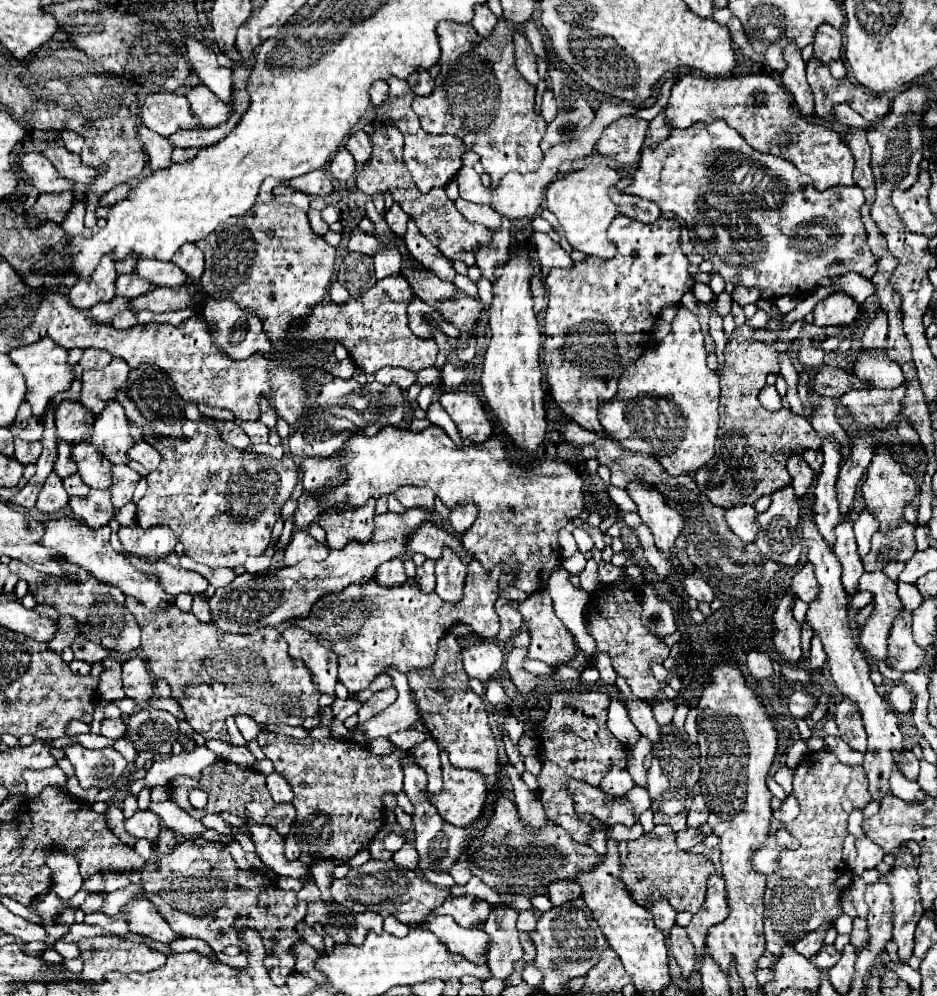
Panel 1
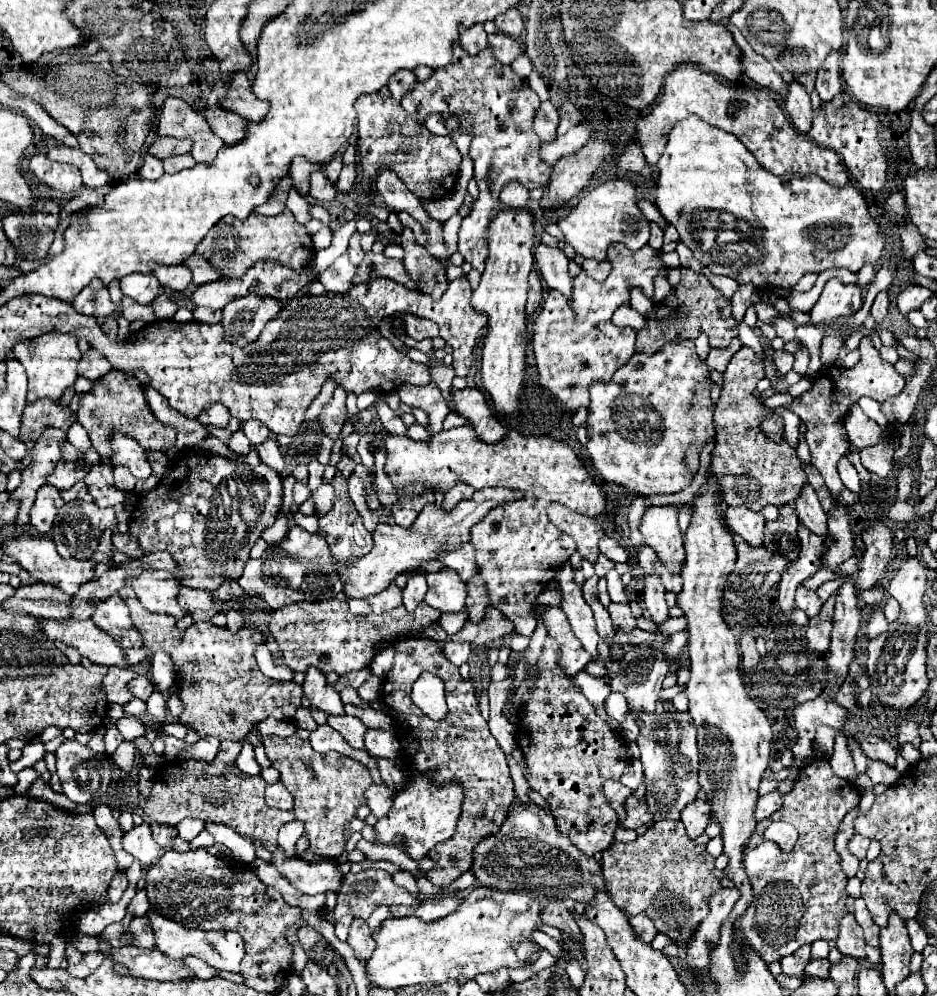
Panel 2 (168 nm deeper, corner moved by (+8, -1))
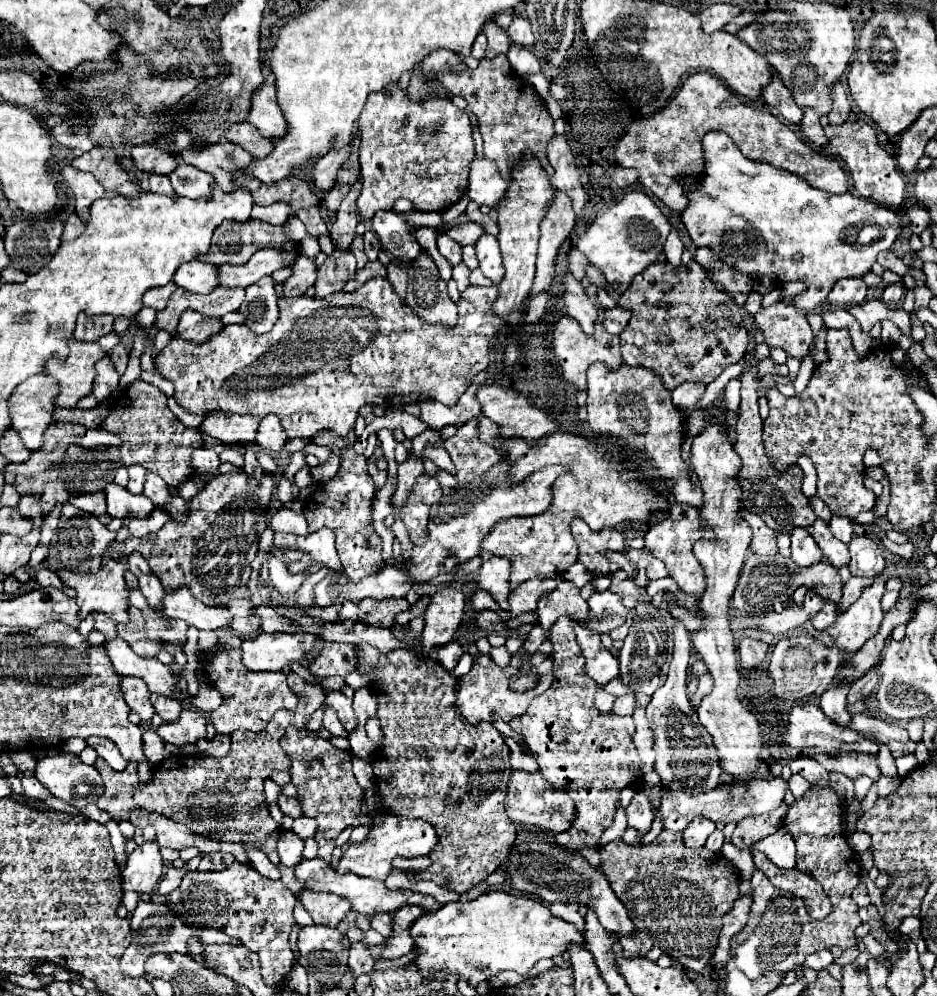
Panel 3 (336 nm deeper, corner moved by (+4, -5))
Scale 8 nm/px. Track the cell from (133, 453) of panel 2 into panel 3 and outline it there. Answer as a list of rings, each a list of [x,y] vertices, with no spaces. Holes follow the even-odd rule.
[[[147,470],[147,478],[145,478],[145,488],[143,488],[143,494],[147,498],[153,500],[153,504],[157,508],[163,508],[169,500],[171,500],[171,494],[167,490],[167,484],[163,482],[163,478],[159,478],[157,474],[151,474]]]

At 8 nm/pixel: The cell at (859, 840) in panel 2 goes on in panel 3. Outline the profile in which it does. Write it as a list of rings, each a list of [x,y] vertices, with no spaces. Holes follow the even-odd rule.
[[[853,832],[853,836],[849,838],[849,846],[855,852],[865,852],[871,848],[871,836],[865,832]]]

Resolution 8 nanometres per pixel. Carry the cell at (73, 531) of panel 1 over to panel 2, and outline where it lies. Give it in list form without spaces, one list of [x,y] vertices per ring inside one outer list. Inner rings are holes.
[[[145,570],[139,578],[127,580],[127,584],[135,590],[141,604],[151,612],[171,614],[175,618],[185,618],[189,614],[189,610],[181,608],[177,602],[181,584],[165,570]]]

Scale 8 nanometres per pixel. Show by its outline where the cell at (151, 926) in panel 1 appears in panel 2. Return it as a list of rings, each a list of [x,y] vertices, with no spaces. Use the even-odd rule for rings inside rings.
[[[151,914],[151,922],[155,922],[155,940],[157,948],[171,958],[197,956],[209,966],[227,972],[241,972],[241,960],[245,956],[245,942],[235,932],[203,932],[197,928],[185,928],[183,924],[163,918],[161,914]]]

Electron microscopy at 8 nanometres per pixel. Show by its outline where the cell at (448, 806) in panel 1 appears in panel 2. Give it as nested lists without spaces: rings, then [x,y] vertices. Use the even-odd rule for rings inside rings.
[[[411,774],[405,788],[395,796],[391,810],[373,826],[375,828],[375,844],[395,844],[403,848],[411,860],[421,860],[427,852],[453,836],[457,818],[461,814],[463,804],[463,788],[459,784],[447,784],[443,788],[435,788],[425,774]]]

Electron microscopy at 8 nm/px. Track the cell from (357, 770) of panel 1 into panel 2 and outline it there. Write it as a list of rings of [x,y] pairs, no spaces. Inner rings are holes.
[[[265,736],[263,744],[265,744],[265,752],[267,752],[269,760],[273,762],[273,768],[277,768],[281,772],[281,782],[285,784],[285,788],[295,798],[293,812],[295,812],[295,818],[305,824],[305,834],[309,836],[309,848],[317,856],[323,856],[323,858],[339,856],[343,852],[343,846],[345,846],[343,826],[345,826],[347,820],[351,820],[355,816],[355,810],[361,804],[365,804],[363,792],[373,784],[369,770],[363,764],[359,764],[359,762],[355,762],[351,758],[345,758],[345,756],[341,756],[337,752],[333,752],[329,756],[317,754],[317,752],[313,752],[309,740],[301,740],[299,736],[289,736],[289,738]]]

